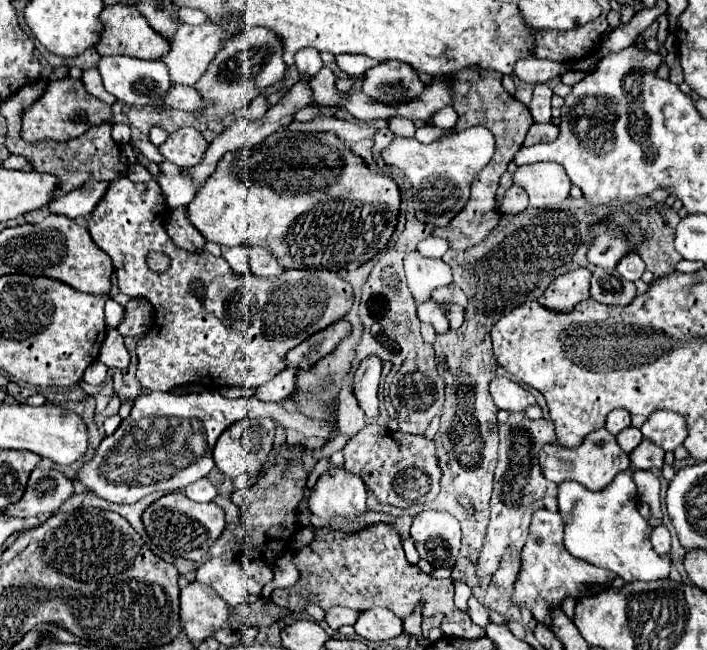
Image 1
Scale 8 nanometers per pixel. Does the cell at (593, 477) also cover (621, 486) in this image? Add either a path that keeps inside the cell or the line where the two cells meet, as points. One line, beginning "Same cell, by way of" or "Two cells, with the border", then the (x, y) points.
Two cells, with the border (566, 480), (583, 484), (590, 491), (601, 491), (613, 481), (613, 478), (619, 472), (624, 472), (627, 468), (632, 467)

